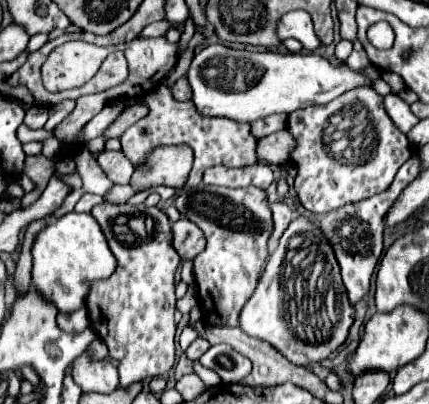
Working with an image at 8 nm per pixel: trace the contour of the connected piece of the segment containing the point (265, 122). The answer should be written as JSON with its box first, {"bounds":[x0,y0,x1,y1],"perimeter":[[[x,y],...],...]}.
{"bounds":[252,115,288,139],"perimeter":[[[270,115],[268,119],[260,119],[260,121],[252,123],[252,135],[256,139],[262,139],[270,133],[282,131],[282,129],[286,129],[286,119],[288,119],[288,115]]]}

